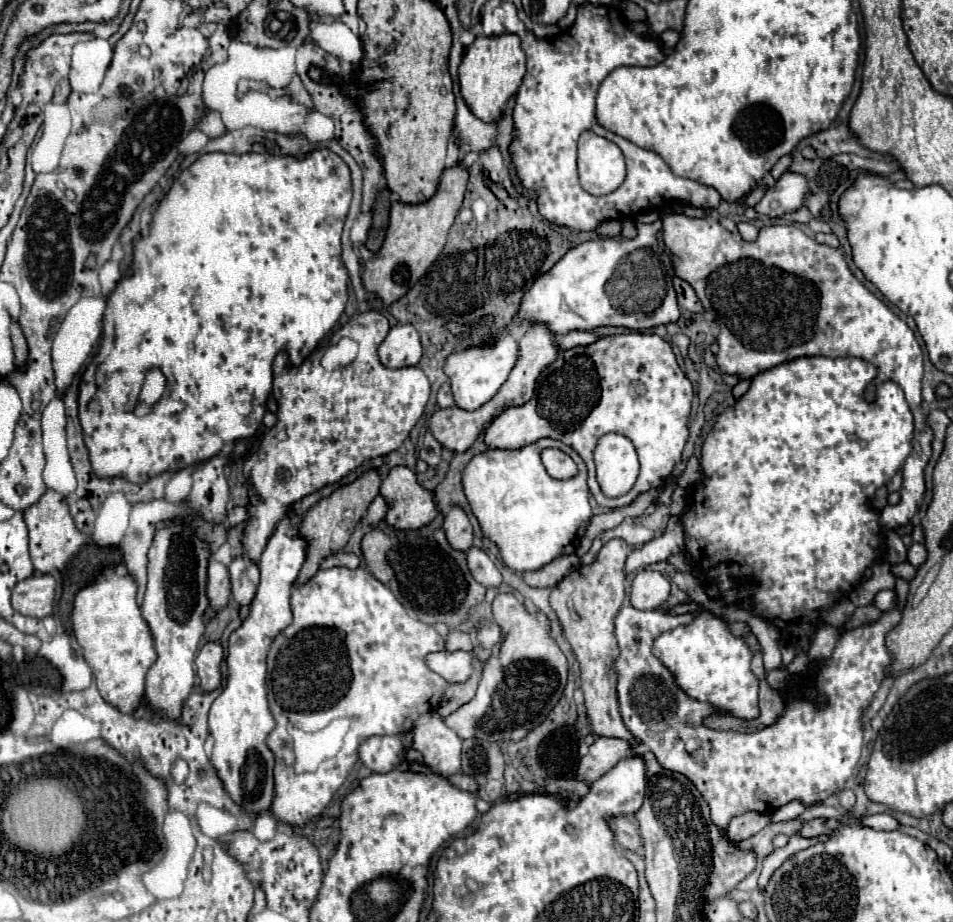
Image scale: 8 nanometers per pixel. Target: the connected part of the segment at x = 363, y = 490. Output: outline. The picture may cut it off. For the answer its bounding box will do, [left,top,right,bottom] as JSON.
[298,470,380,584]

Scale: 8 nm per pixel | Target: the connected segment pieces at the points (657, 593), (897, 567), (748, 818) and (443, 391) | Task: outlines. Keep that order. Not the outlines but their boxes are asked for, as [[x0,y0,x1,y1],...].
[[632,570,672,610],[890,562,916,580],[726,812,770,842],[438,382,454,408]]

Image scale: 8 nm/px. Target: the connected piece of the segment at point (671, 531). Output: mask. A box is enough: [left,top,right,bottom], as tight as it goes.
[624,516,684,574]

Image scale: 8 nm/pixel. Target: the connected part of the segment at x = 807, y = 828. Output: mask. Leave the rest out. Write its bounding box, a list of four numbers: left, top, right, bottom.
[800,818,828,838]

